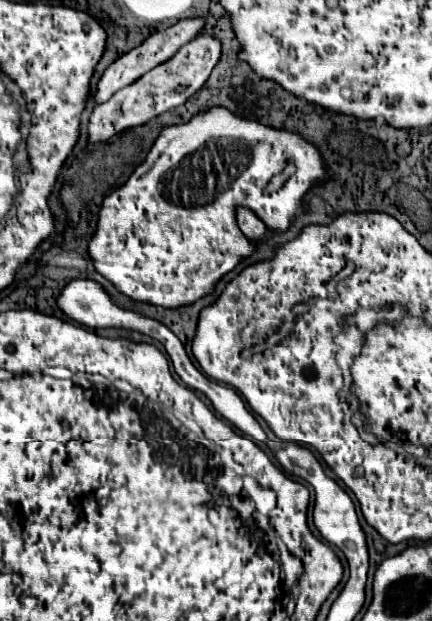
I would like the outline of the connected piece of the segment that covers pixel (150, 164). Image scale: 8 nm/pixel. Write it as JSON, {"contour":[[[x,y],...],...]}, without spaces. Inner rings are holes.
{"contour":[[[214,107],[196,115],[186,125],[162,129],[146,161],[136,167],[120,189],[104,199],[98,229],[88,243],[88,253],[94,259],[96,271],[110,279],[124,295],[162,307],[190,305],[210,293],[216,281],[238,265],[240,257],[248,257],[254,251],[238,227],[238,207],[252,209],[272,231],[286,231],[310,185],[324,177],[326,169],[318,149],[294,131],[276,131],[254,121],[244,121],[228,109]],[[288,163],[294,165],[294,173],[288,175],[280,187],[270,187],[272,179],[280,175]]]}

